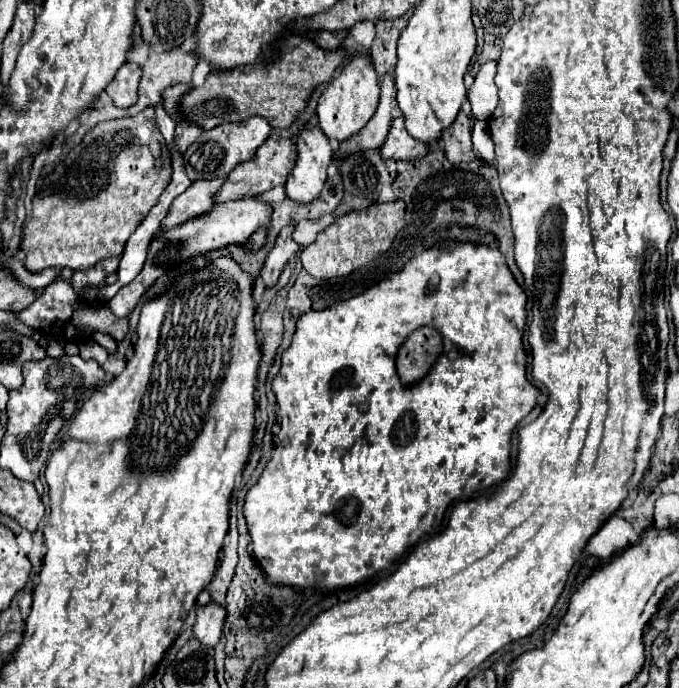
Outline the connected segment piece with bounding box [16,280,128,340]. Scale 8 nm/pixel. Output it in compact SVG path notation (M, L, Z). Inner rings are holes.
M56 280L54 284L50 284L40 298L36 298L24 312L16 312L16 316L20 322L32 326L38 332L54 336L54 338L80 338L84 334L90 334L92 330L106 332L114 340L122 340L128 334L128 320L118 320L106 308L104 302L92 304L92 308L90 308L86 302L82 302L74 296L70 282L62 282L62 280Z

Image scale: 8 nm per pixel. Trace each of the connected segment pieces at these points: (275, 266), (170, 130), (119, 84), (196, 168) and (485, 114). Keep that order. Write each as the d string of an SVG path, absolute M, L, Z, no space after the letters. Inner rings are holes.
M286 224L278 238L276 238L276 244L274 248L270 250L270 254L266 256L266 262L264 262L264 272L262 272L262 280L266 286L274 286L282 268L288 264L288 260L298 252L298 242L292 238L292 232L294 232L296 224Z
M160 100L158 105L155 107L155 118L159 130L166 142L167 147L168 148L172 147L176 123L172 120L172 118L168 115L168 113L163 108L162 100Z
M124 64L114 80L106 86L108 96L118 108L130 108L136 104L136 92L138 92L138 82L140 82L140 66L138 64Z
M260 116L248 118L244 122L222 124L218 128L212 128L210 132L202 132L200 138L184 154L184 168L188 178L196 182L196 180L212 180L228 176L236 164L254 158L258 146L270 136L270 132L272 128L268 126L268 120L262 120Z
M486 62L476 74L472 86L468 88L466 100L476 120L490 120L498 104L498 94L496 94L498 88L494 84L494 76L496 76L496 62Z

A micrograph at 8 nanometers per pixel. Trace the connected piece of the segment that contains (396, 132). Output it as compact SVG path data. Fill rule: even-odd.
M398 116L392 126L390 126L390 134L382 146L382 156L384 158L394 158L394 160L414 160L414 158L422 158L428 152L428 144L420 142L416 138L412 138L406 132L406 124L404 124L404 116Z

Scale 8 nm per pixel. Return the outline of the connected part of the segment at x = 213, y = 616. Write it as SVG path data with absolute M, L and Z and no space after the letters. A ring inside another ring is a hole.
M210 602L208 606L198 606L194 638L206 648L214 648L220 642L224 618L226 618L226 610L214 602Z

